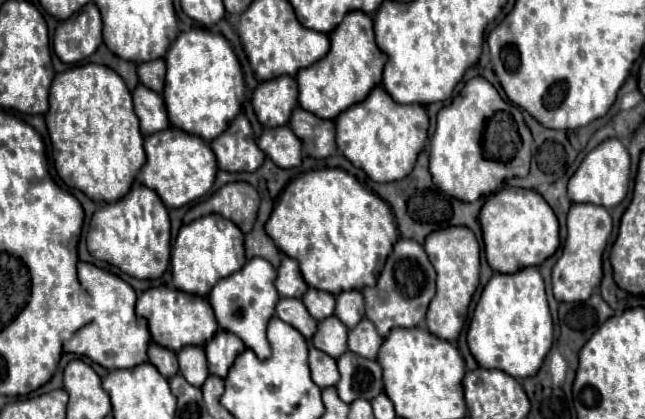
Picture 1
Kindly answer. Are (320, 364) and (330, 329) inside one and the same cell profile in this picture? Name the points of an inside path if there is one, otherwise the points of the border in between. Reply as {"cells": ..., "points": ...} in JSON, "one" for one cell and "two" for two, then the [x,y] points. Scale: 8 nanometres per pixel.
{"cells":"two","points":[[310,345],[313,345],[315,348],[322,350],[323,352],[325,352],[325,354],[328,354],[329,356],[332,356],[336,359]]}

